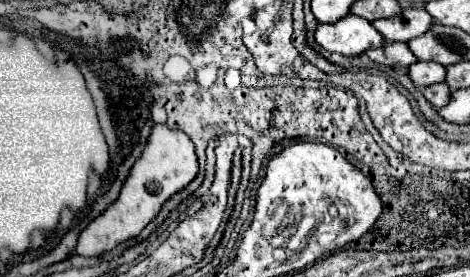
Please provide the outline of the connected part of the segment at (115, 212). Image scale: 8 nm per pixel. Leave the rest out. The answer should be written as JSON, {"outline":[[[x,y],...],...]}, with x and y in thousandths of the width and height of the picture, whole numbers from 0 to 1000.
{"outline":[[[328,448],[315,491],[315,520],[302,542],[302,563],[272,621],[272,643],[264,650],[251,715],[174,830],[162,881],[162,917],[209,924],[217,910],[238,903],[247,881],[285,859],[319,794],[328,794],[340,744],[366,700],[383,693],[396,664],[404,664],[417,628],[421,578],[413,556],[409,505],[383,469],[362,469],[353,448]]]}

